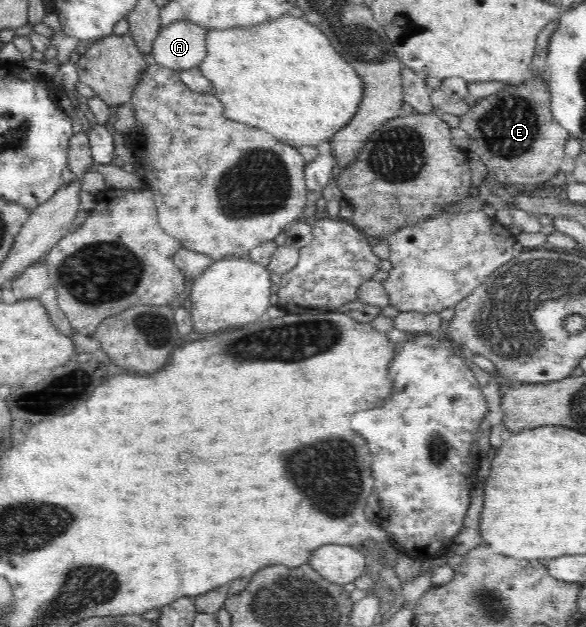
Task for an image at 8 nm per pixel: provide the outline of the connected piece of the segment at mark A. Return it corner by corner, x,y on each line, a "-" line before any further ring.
176,20
155,35
154,62
178,71
196,68
206,56
206,32
192,22

